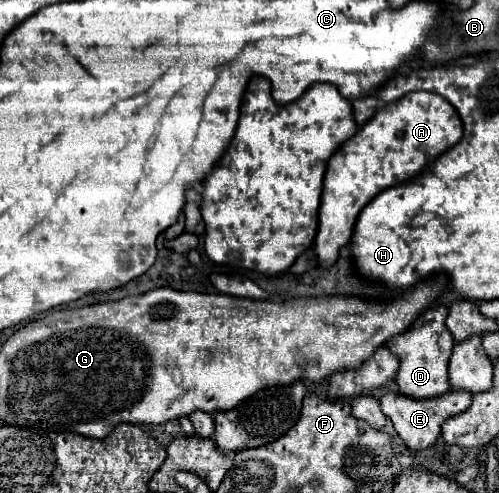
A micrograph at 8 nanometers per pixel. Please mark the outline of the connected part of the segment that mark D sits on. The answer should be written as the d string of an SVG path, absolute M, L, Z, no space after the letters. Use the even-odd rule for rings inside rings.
M444 305L430 309L430 321L418 319L406 333L392 337L386 347L400 359L396 383L406 397L440 397L450 389L448 361L454 349L454 337L446 327L448 309Z

